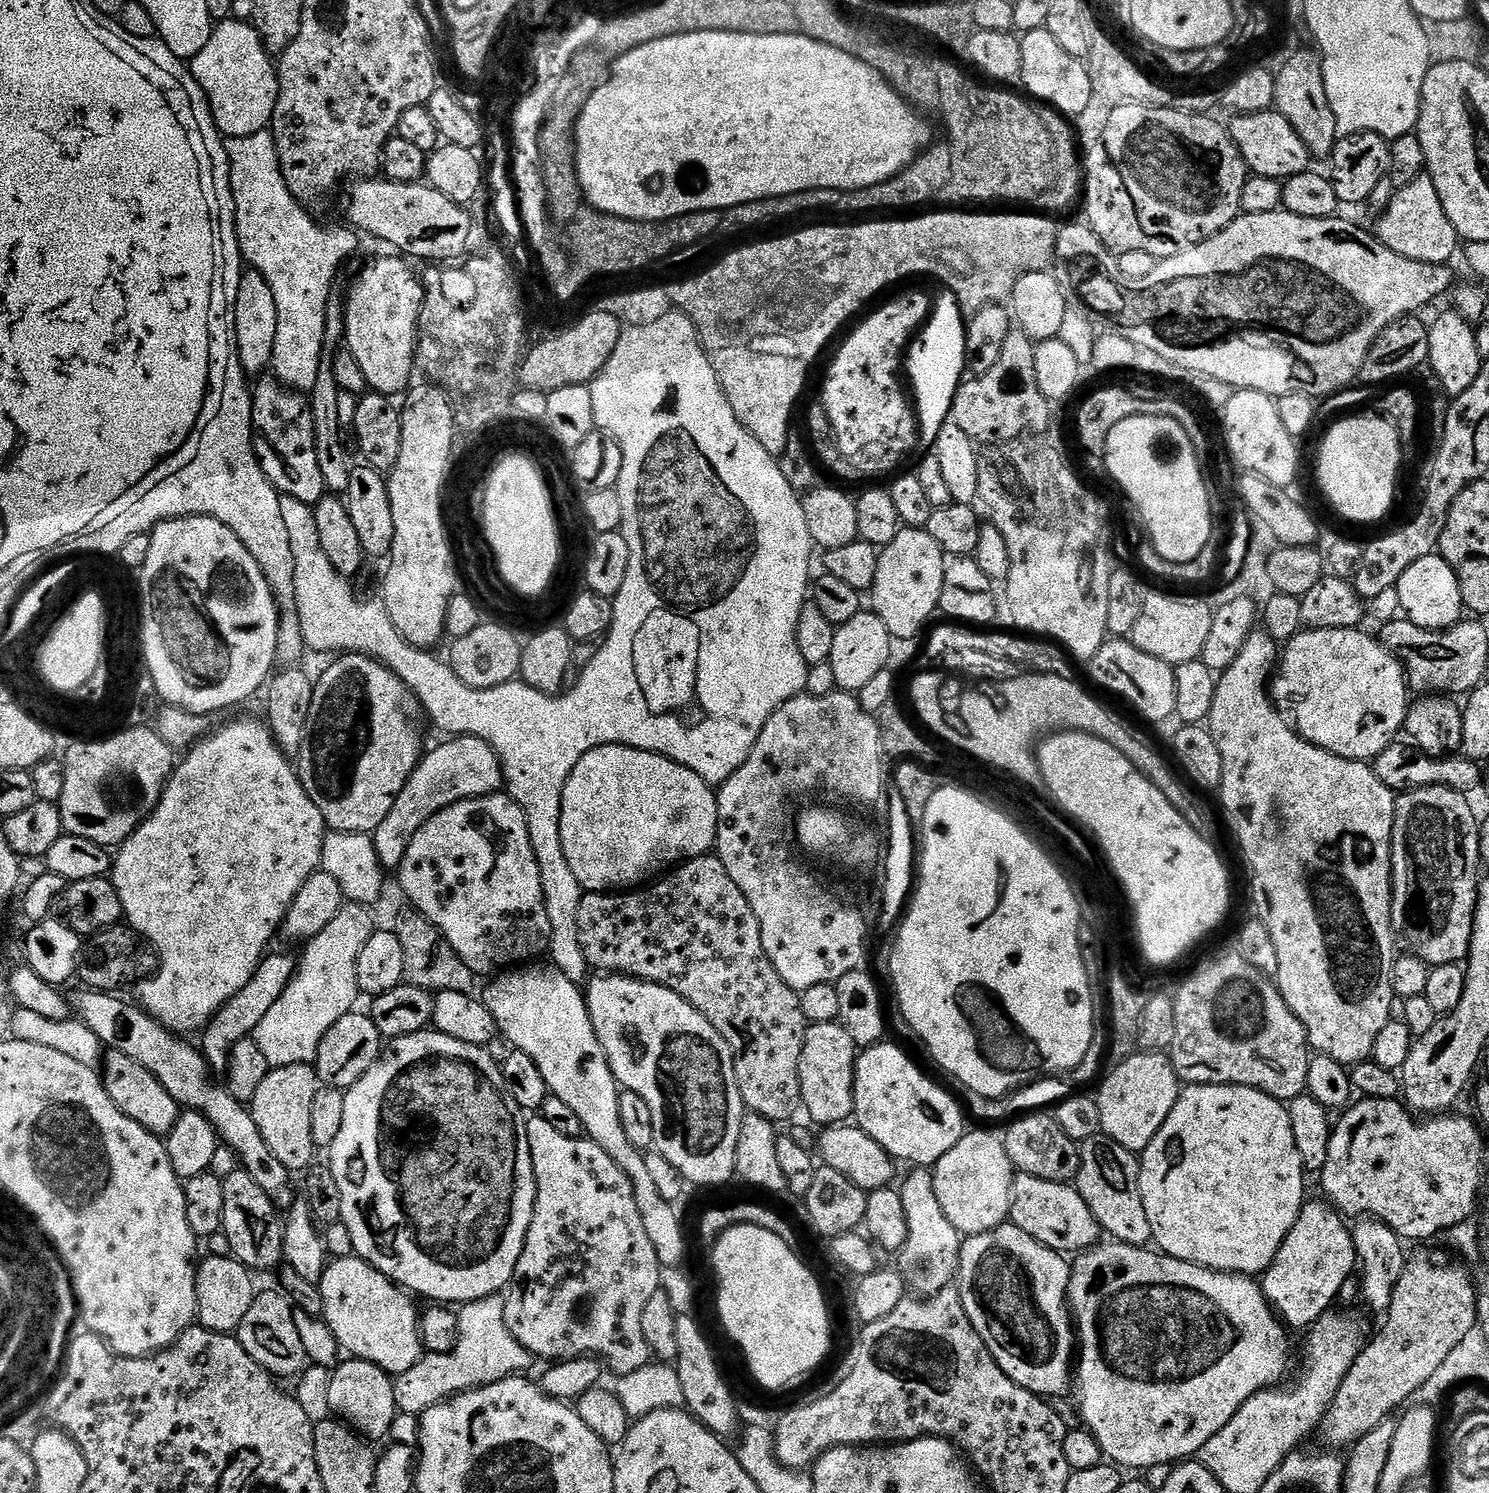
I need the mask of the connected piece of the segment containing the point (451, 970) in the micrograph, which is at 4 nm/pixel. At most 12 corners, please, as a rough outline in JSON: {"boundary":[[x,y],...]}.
{"boundary":[[420,912],[395,934],[407,983],[433,994],[477,991],[476,972]]}

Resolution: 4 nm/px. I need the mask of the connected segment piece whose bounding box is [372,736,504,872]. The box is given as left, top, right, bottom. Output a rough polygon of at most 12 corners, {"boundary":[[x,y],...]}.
{"boundary":[[473,736],[429,749],[372,833],[385,871],[414,834],[459,801],[503,787]]}

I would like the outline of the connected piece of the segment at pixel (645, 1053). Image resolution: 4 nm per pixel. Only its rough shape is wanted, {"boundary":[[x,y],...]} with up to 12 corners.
{"boundary":[[587,981],[654,1148],[689,1185],[736,1176],[736,1055],[686,998]]}

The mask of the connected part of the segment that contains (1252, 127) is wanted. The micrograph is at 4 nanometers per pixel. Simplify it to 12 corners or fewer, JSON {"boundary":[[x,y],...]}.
{"boundary":[[1280,112],[1235,115],[1229,135],[1253,176],[1281,182],[1314,157]]}

